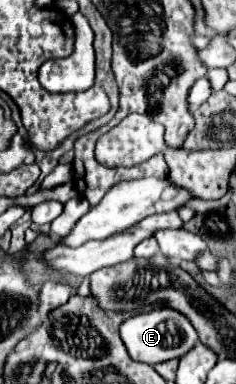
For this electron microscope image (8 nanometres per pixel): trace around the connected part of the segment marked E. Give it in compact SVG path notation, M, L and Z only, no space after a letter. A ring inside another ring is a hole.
M153 308L149 312L131 316L119 326L119 332L129 356L137 362L145 362L151 366L171 358L185 356L197 342L197 332L191 326L191 322L183 314L171 308Z

